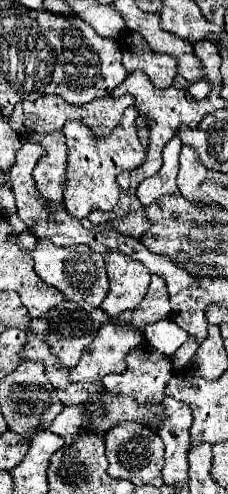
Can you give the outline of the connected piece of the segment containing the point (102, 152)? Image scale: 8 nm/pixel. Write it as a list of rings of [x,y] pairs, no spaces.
[[[128,107],[120,119],[120,123],[114,127],[112,135],[100,139],[94,135],[92,127],[80,123],[80,121],[68,121],[62,129],[66,135],[68,145],[68,169],[66,169],[66,187],[64,187],[64,205],[70,215],[76,219],[88,217],[92,211],[112,211],[120,197],[120,187],[116,183],[116,175],[120,171],[132,171],[140,167],[146,159],[146,149],[142,147],[138,139],[138,127],[136,117],[140,113],[136,107]]]

